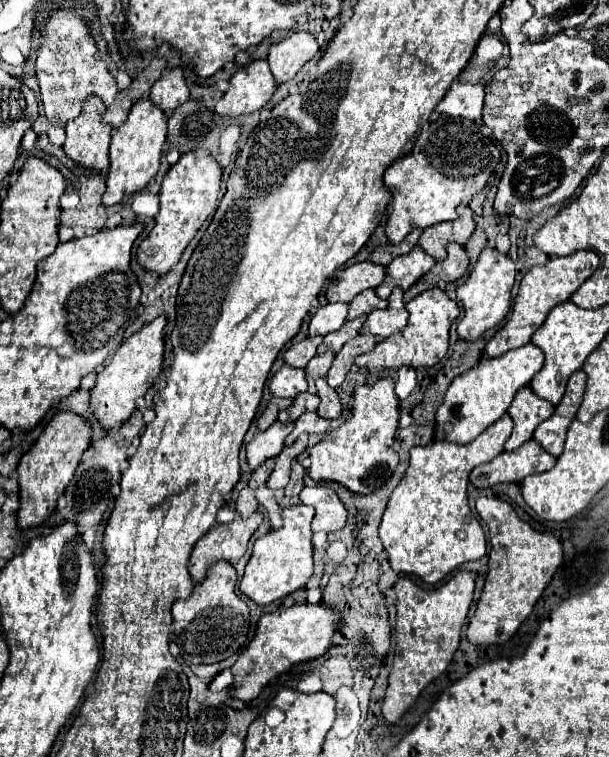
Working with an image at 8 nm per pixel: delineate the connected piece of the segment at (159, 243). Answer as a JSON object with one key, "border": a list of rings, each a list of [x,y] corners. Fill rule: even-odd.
{"border":[[[195,152],[183,154],[175,166],[163,178],[159,200],[161,210],[155,218],[155,226],[147,240],[141,242],[137,250],[137,262],[159,276],[167,274],[181,258],[187,244],[195,238],[197,230],[203,226],[207,218],[211,218],[219,206],[219,184],[221,184],[221,168],[213,156],[197,158]]]}

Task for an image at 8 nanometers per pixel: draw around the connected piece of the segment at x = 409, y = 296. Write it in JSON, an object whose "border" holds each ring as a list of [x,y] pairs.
{"border":[[[451,242],[447,244],[447,258],[437,262],[421,280],[417,280],[403,296],[405,302],[413,300],[417,294],[433,288],[433,286],[441,286],[441,284],[449,284],[449,282],[455,282],[459,280],[465,272],[467,272],[467,266],[469,266],[469,258],[463,250],[463,246]]]}

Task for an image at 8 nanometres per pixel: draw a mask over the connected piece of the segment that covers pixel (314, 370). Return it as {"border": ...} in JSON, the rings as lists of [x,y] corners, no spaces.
{"border":[[[325,352],[325,354],[321,354],[321,356],[315,356],[315,358],[307,364],[305,374],[307,374],[307,382],[309,382],[309,392],[311,392],[311,394],[315,394],[315,380],[327,376],[333,358],[335,358],[333,352]]]}

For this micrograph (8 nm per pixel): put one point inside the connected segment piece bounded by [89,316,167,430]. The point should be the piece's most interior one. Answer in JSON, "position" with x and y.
{"position":[129,373]}

